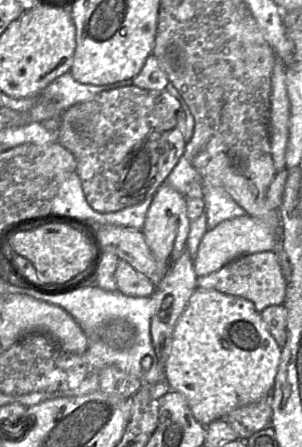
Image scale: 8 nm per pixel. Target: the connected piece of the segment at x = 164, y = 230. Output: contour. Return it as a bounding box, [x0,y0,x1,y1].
[142,183,190,281]

